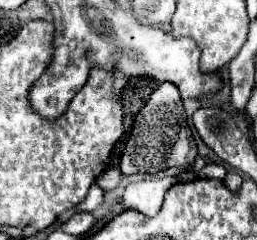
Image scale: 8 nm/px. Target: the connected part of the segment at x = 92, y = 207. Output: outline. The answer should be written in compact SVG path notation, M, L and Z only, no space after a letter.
M92 185L90 191L88 191L88 197L76 207L76 211L88 211L88 213L94 213L102 203L104 203L104 191L102 191L98 185Z

